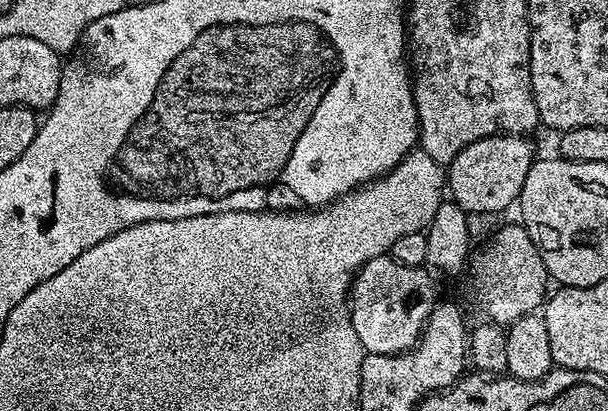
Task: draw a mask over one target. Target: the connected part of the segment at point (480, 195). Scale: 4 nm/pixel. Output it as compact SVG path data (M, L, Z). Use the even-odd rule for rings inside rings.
M492 135L467 145L447 165L447 191L452 202L466 212L505 213L521 197L527 169L535 158L530 140L523 135Z

